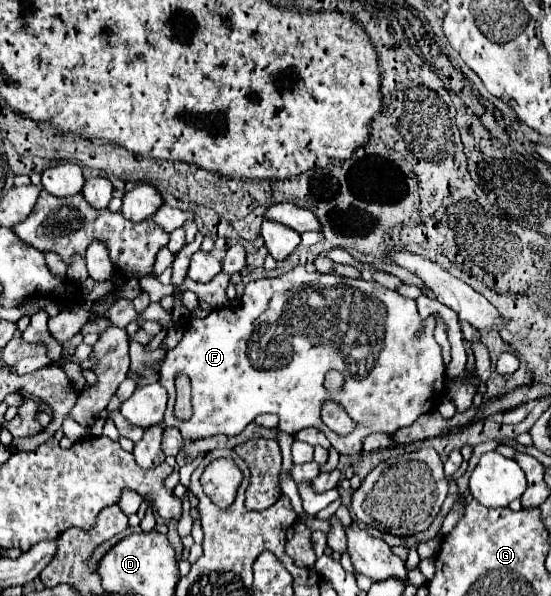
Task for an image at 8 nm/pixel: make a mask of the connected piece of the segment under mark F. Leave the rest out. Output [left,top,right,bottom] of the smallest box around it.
[160,265,446,453]

